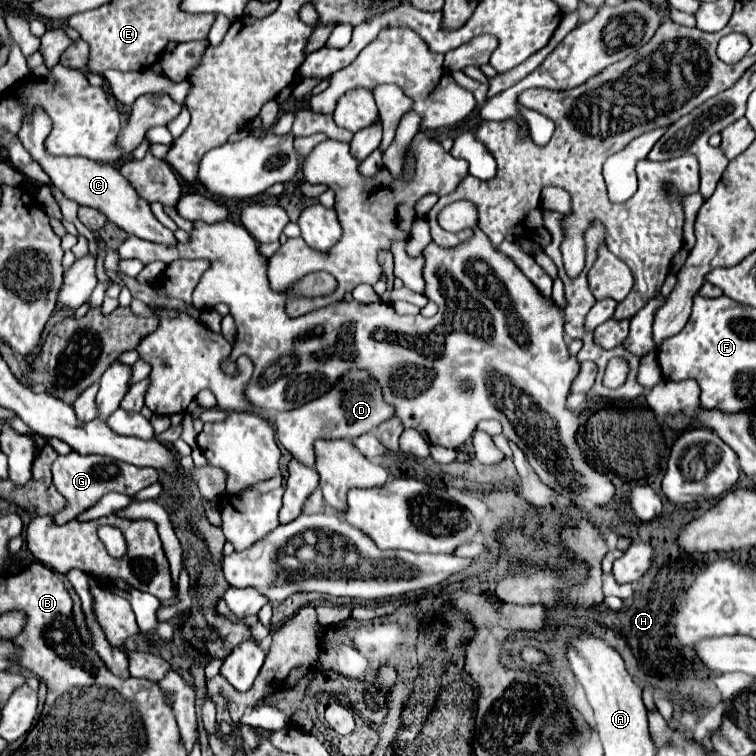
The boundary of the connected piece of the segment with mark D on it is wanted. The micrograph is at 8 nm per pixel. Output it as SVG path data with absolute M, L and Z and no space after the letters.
M348 370L348 374L344 378L340 378L340 382L336 382L332 386L332 390L328 390L324 396L300 406L300 408L280 412L274 418L274 424L276 424L280 444L302 464L314 466L314 440L316 438L354 440L360 434L376 430L382 422L386 422L390 418L394 418L394 410L392 410L392 406L388 406L388 402L384 402L380 384L370 376L370 372L368 370Z

